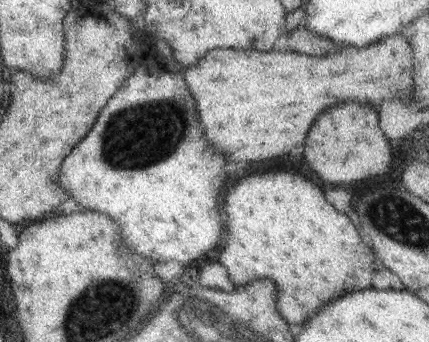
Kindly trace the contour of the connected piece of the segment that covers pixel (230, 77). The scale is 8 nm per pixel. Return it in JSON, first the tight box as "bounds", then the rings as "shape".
{"bounds":[180,33,413,163],"shape":[[[404,33],[400,35],[393,35],[391,37],[385,37],[383,39],[375,41],[367,47],[353,47],[353,45],[345,45],[343,51],[337,51],[337,53],[329,53],[325,57],[315,57],[315,55],[303,55],[302,53],[287,51],[269,51],[269,52],[259,52],[253,49],[213,49],[209,51],[205,57],[201,57],[201,61],[193,67],[187,67],[185,71],[180,71],[183,73],[183,79],[197,103],[197,119],[199,119],[199,125],[203,127],[203,133],[205,133],[205,139],[213,145],[213,149],[217,149],[221,155],[227,153],[227,161],[233,161],[233,163],[239,163],[241,159],[243,161],[263,161],[263,159],[271,159],[273,155],[279,157],[279,155],[285,155],[289,153],[289,149],[293,145],[299,145],[303,143],[303,139],[307,137],[307,131],[311,129],[309,125],[313,125],[313,121],[317,119],[317,115],[321,111],[325,111],[327,107],[331,105],[339,105],[347,102],[357,102],[357,103],[373,103],[377,107],[379,101],[383,99],[391,99],[399,93],[405,93],[405,91],[411,91],[413,89],[397,89],[397,87],[411,87],[413,79],[411,79],[411,67],[413,67],[413,51],[405,39]]]}

